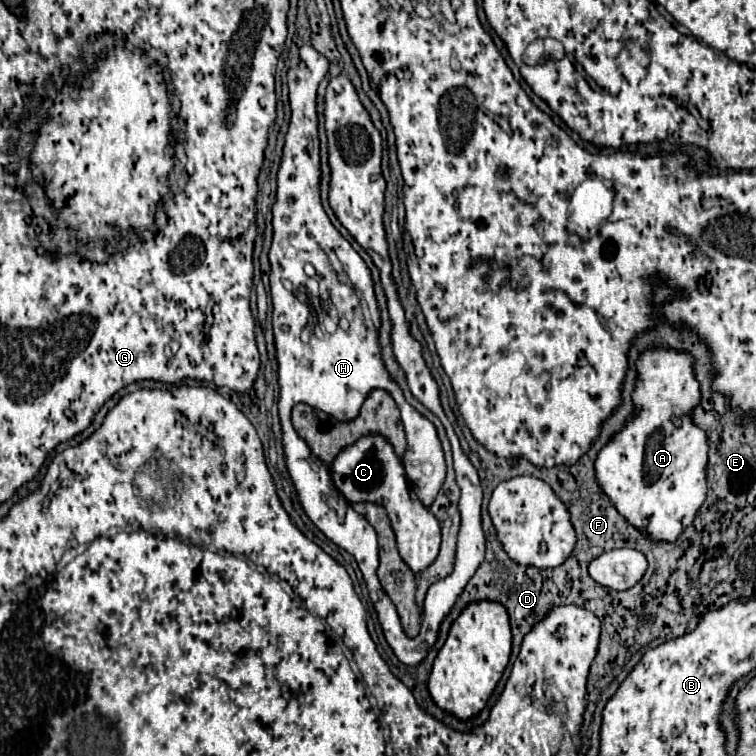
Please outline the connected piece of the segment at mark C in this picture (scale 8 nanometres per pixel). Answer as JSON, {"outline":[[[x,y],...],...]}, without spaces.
{"outline":[[[366,435],[354,445],[346,447],[332,463],[330,473],[336,489],[346,497],[348,503],[384,505],[392,531],[396,535],[396,545],[402,555],[402,561],[414,571],[414,575],[434,563],[440,547],[440,525],[430,513],[430,509],[426,509],[418,499],[412,499],[404,467],[396,457],[392,445],[384,441],[384,437]]]}

